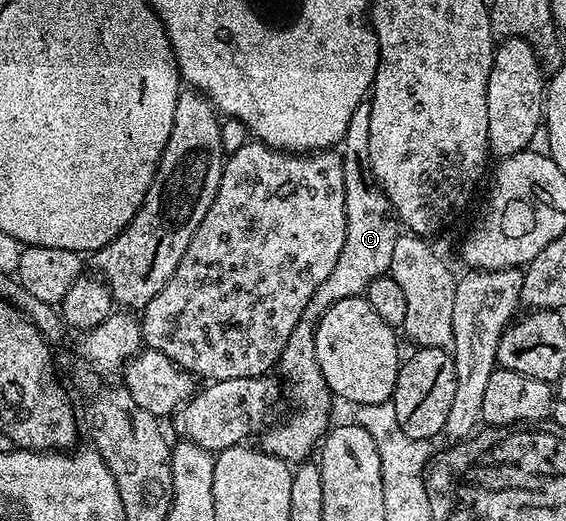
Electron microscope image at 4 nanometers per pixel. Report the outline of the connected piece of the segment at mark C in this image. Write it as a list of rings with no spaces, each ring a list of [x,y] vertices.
[[[365,102],[356,107],[338,151],[346,194],[346,242],[342,242],[342,254],[338,254],[338,262],[330,278],[326,278],[326,282],[314,290],[314,298],[306,302],[306,310],[302,310],[302,318],[298,318],[298,326],[294,326],[280,355],[279,379],[284,379],[289,390],[296,395],[297,408],[289,414],[285,424],[273,423],[265,427],[258,440],[259,447],[266,454],[282,458],[289,466],[305,463],[311,457],[308,455],[317,451],[331,422],[333,394],[326,378],[322,378],[322,370],[316,361],[316,323],[322,314],[326,314],[326,310],[330,310],[330,306],[334,306],[334,302],[347,296],[364,296],[370,282],[388,272],[398,235],[398,220],[392,211],[392,203],[380,189],[370,168],[370,103]]]

